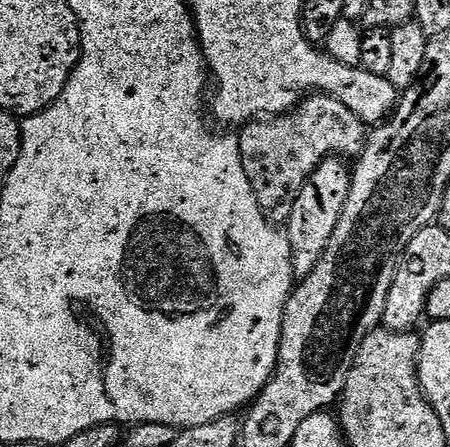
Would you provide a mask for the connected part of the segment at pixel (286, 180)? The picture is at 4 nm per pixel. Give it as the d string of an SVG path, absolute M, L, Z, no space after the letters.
M312 93L298 103L291 111L283 115L269 115L252 119L250 123L242 124L237 138L241 149L241 165L245 165L245 177L249 177L249 185L253 185L253 193L257 197L257 205L261 205L263 215L276 225L286 224L289 213L293 209L293 201L309 176L315 172L321 161L339 157L358 157L367 143L368 124L362 123L349 109L349 105L341 105L341 101L332 95Z

